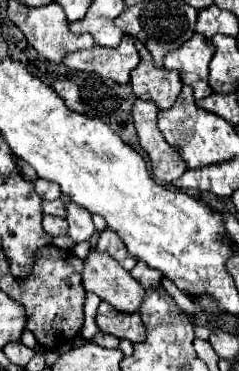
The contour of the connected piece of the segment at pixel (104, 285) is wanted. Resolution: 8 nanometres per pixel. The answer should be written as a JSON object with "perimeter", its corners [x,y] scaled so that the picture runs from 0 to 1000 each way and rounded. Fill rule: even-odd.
{"perimeter":[[[377,668],[351,695],[343,771],[368,787],[410,792],[427,809],[469,819],[502,841],[577,841],[603,776],[577,755],[552,749],[536,728],[519,728],[469,690]]]}

